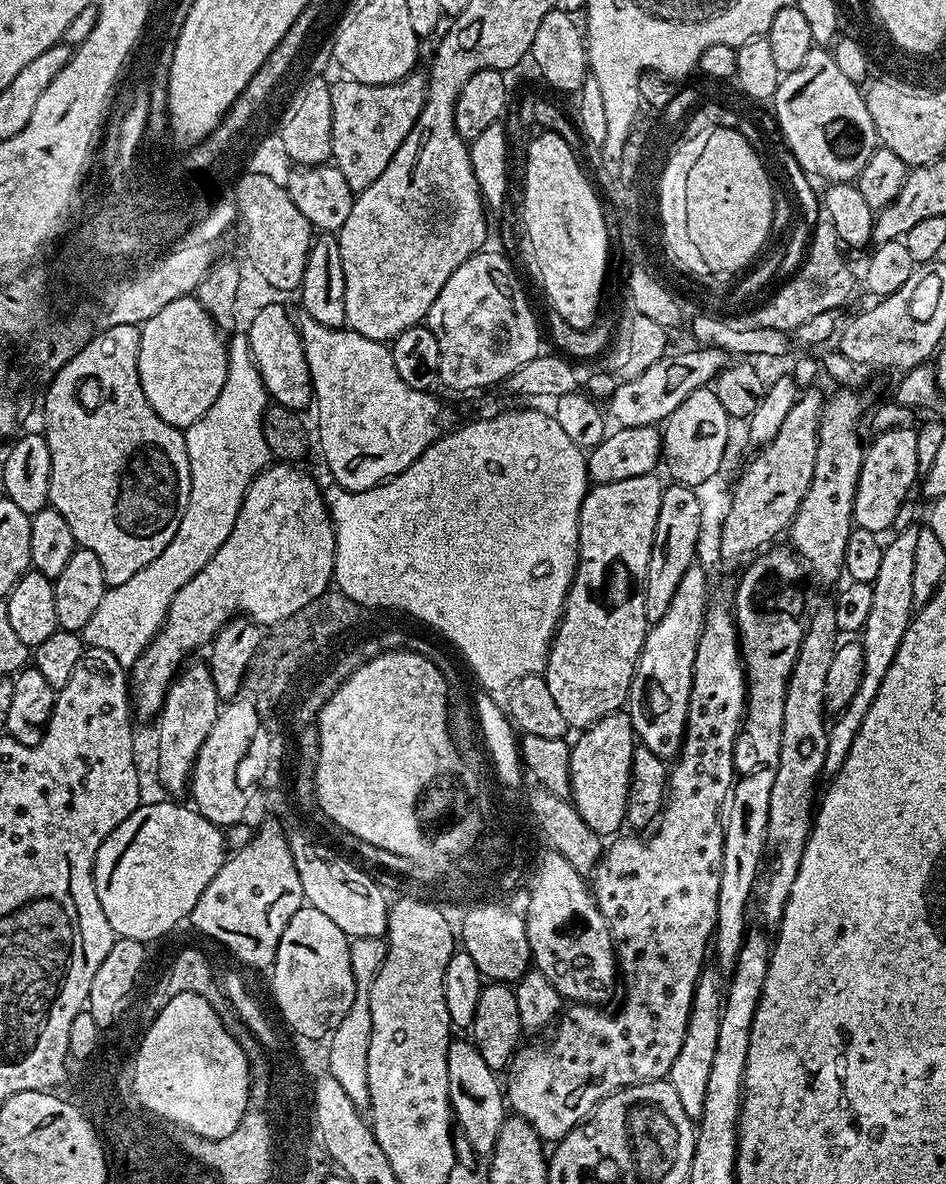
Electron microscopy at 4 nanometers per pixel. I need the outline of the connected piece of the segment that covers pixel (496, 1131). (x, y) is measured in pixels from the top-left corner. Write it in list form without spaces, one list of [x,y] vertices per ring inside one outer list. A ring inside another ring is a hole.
[[[453,1039],[446,1054],[448,1067],[448,1097],[452,1103],[455,1123],[470,1140],[470,1145],[477,1154],[495,1153],[496,1142],[506,1119],[506,1092],[498,1081],[497,1073],[486,1066],[482,1054],[476,1049],[471,1039]]]

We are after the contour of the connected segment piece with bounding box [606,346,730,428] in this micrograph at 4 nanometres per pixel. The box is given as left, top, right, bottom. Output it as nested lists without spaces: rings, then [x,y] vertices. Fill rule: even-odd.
[[[692,346],[689,352],[680,352],[677,356],[665,354],[640,378],[616,385],[612,396],[606,400],[607,415],[611,419],[613,416],[621,428],[663,425],[670,414],[674,414],[674,410],[694,394],[694,390],[709,387],[729,363],[729,353],[718,348]]]

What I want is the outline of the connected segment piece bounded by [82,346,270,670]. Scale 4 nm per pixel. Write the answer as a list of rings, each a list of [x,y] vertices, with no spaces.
[[[244,346],[240,352],[229,351],[226,382],[218,398],[203,418],[184,432],[192,489],[178,534],[130,582],[105,591],[98,610],[94,610],[94,618],[86,622],[82,633],[89,649],[109,652],[126,670],[147,650],[149,642],[164,626],[164,616],[174,594],[202,571],[222,542],[226,542],[252,480],[269,463],[270,453],[264,437],[264,413],[269,407],[270,397],[250,350]]]

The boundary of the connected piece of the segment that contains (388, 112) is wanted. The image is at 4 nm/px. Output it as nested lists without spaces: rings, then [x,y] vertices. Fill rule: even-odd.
[[[413,74],[406,76],[399,80],[396,84],[363,84],[357,80],[350,80],[347,78],[341,79],[341,84],[333,83],[332,90],[332,160],[334,166],[338,170],[342,170],[342,178],[346,178],[349,187],[352,188],[353,193],[359,194],[365,192],[369,186],[373,184],[378,178],[378,174],[382,174],[382,170],[386,170],[386,166],[390,166],[390,158],[394,158],[394,154],[398,150],[398,146],[402,146],[402,142],[406,142],[406,136],[410,134],[410,130],[414,126],[420,111],[424,106],[424,94],[426,91],[426,80],[423,75]]]

